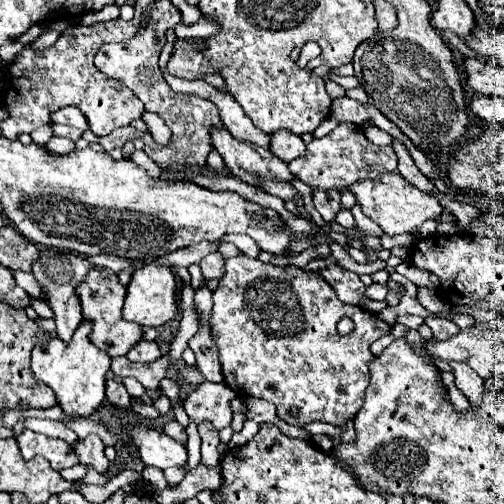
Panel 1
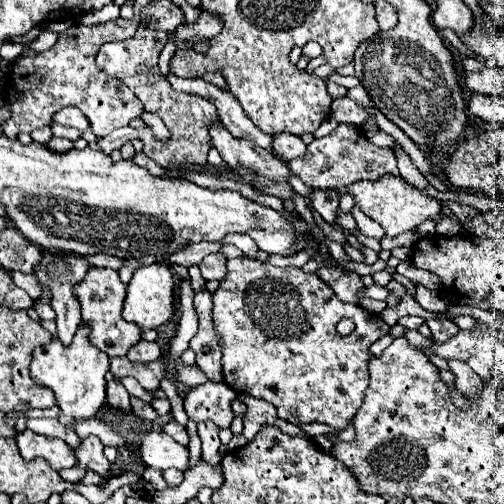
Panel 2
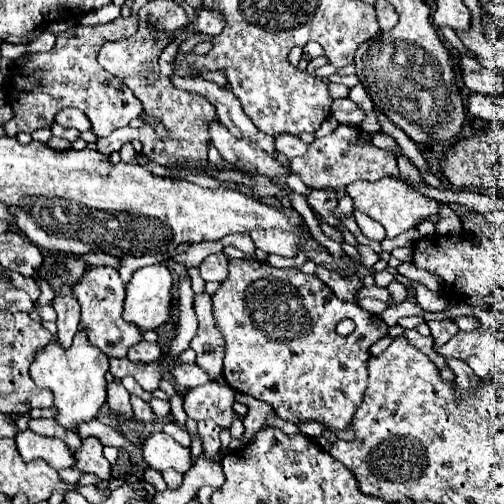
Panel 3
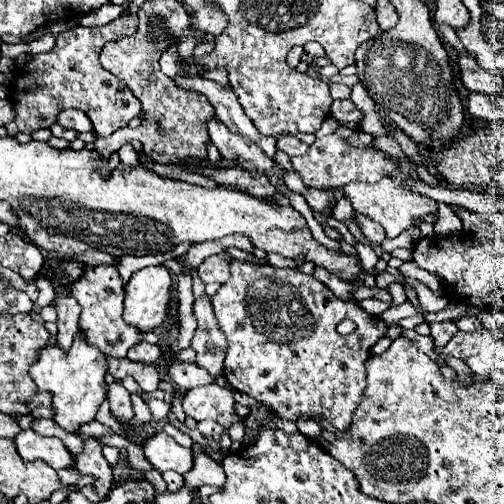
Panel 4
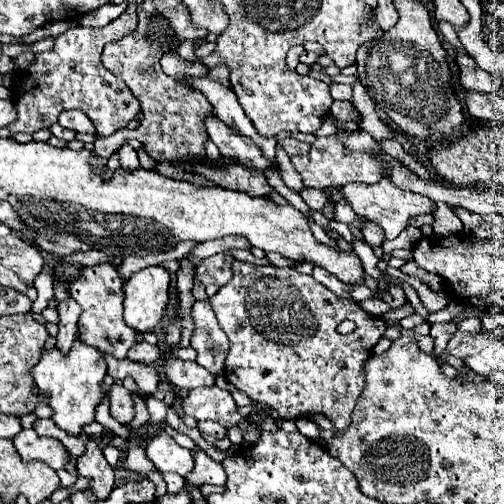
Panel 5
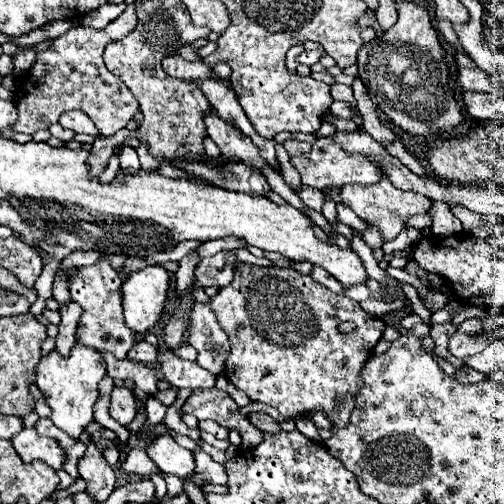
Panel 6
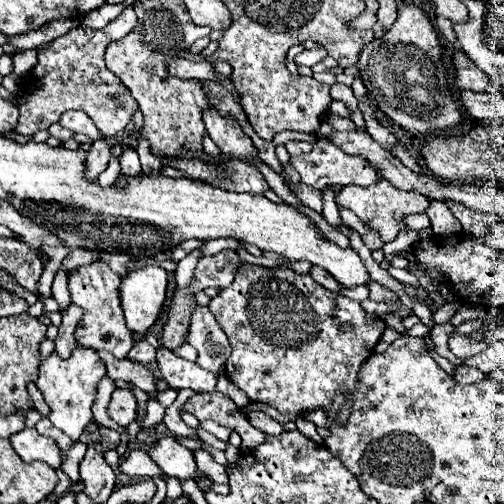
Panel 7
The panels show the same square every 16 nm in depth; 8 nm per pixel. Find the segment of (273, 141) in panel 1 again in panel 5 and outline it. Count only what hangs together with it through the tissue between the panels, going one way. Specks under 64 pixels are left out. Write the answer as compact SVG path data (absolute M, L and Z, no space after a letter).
M292 136L282 138L282 140L278 142L278 146L284 148L284 152L286 152L290 158L292 158L292 156L302 156L304 152L310 150L310 144L304 144L304 142L300 142L300 140L292 138Z

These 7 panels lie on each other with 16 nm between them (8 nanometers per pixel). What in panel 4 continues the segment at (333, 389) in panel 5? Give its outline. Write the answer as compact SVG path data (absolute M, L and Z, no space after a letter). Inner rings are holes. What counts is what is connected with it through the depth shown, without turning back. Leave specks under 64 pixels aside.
M244 260L230 262L230 280L212 296L214 316L228 340L224 358L226 382L264 404L270 404L284 420L326 420L336 430L346 430L352 412L362 400L366 388L366 360L370 348L380 340L388 326L380 316L372 316L356 302L340 300L312 274L302 274L298 268L274 268L270 264L254 264ZM350 318L356 330L348 336L336 332L338 322Z

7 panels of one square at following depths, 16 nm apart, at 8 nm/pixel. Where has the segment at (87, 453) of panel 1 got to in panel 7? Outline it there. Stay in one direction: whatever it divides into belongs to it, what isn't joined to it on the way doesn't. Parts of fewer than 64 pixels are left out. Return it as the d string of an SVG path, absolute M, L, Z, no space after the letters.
M96 448L86 450L86 456L80 462L80 478L86 484L84 494L92 502L106 502L116 484L114 470L108 466L104 456L96 452Z

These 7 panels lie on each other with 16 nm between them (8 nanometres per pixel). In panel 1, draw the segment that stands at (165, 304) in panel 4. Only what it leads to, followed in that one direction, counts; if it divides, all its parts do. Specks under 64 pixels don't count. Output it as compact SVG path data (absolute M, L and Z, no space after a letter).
M152 264L142 270L136 270L126 288L126 300L124 300L122 314L124 314L124 320L136 322L142 328L162 326L166 322L174 320L178 314L178 286L176 286L174 272L166 266L156 268Z

